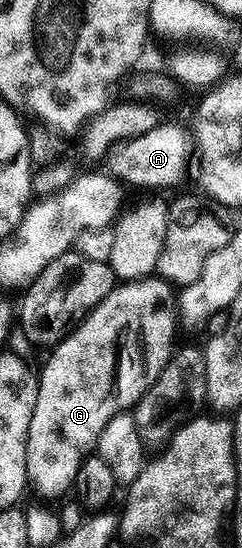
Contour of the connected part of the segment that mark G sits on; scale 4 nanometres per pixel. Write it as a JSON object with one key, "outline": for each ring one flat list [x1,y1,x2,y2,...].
{"outline":[[162,278,116,283,113,291,50,349,51,357,37,372,36,405,25,442,27,483,35,487,37,495,47,500,66,497,81,462,96,451,109,418,131,412,157,382,157,374,171,361,176,343,176,304,172,285]]}

